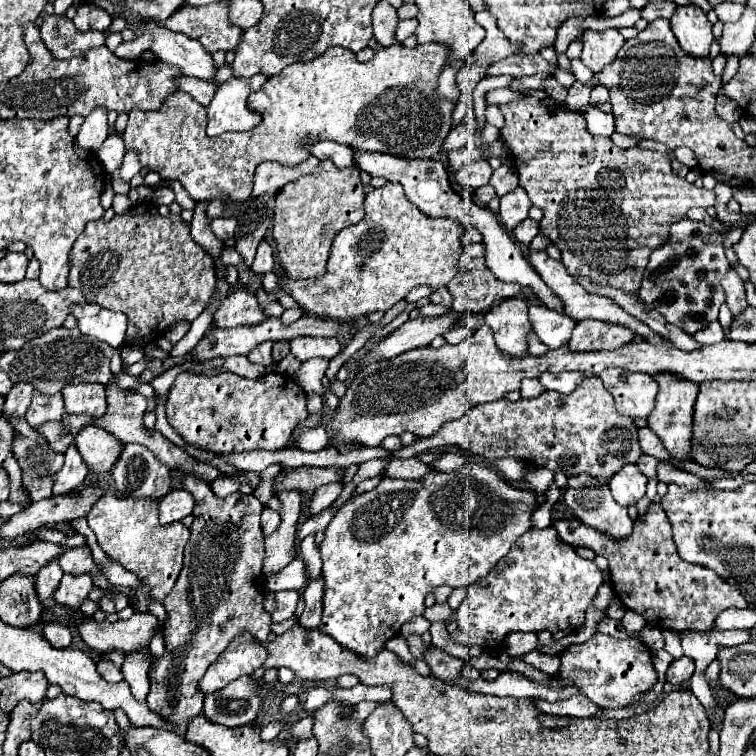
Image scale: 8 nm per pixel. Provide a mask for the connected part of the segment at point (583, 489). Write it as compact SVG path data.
M581 473L581 475L573 475L569 477L567 483L567 491L565 491L565 503L573 509L573 513L579 517L579 521L583 521L585 525L605 533L607 537L613 539L623 539L631 533L633 529L633 521L627 515L627 507L621 507L615 503L609 487L603 481L597 481L595 477Z

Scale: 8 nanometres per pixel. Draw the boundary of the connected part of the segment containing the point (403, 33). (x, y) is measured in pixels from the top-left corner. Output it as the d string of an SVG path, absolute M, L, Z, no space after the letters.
M405 19L405 21L399 21L397 25L397 31L395 31L395 37L399 41L405 41L409 35L413 35L417 29L417 21L415 19Z

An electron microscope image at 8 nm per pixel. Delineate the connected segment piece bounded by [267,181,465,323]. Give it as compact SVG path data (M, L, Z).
M389 181L383 187L371 189L365 195L365 217L359 221L359 225L349 225L337 237L333 239L333 249L329 251L327 271L319 279L301 279L291 281L285 269L279 267L277 277L277 289L267 291L269 299L277 301L279 293L291 295L303 309L307 309L311 315L317 315L321 319L333 319L333 321L345 321L351 323L359 317L367 317L373 311L387 311L397 301L401 301L413 287L417 285L433 285L433 287L445 287L457 273L457 259L463 251L461 237L465 233L465 227L459 221L453 221L449 217L429 217L421 213L407 197L401 185Z

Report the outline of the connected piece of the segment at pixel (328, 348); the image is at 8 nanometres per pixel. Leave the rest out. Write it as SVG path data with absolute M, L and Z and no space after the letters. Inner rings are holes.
M295 337L291 343L291 353L303 363L315 357L333 359L341 351L341 343L331 337Z

